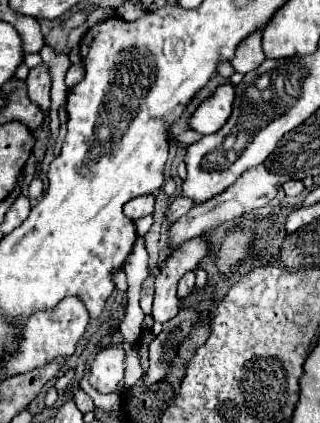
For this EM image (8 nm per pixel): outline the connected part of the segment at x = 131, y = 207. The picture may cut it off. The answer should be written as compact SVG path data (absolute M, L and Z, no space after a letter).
M142 195L142 197L136 197L132 201L128 201L124 205L124 215L130 217L132 221L140 219L140 217L146 217L154 211L154 195Z

